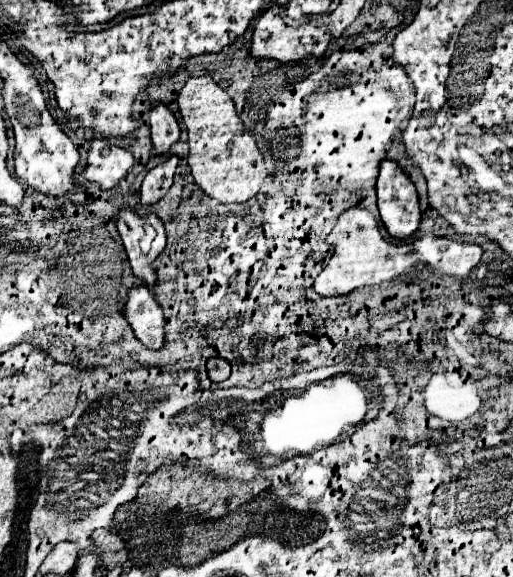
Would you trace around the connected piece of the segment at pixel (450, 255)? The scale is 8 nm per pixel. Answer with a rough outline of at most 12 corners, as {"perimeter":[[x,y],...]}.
{"perimeter":[[364,208],[340,214],[320,296],[392,280],[424,262],[462,278],[482,248],[432,234],[386,240]]}

